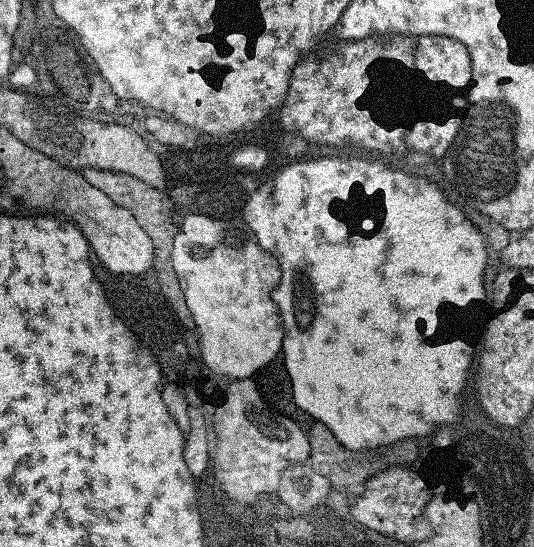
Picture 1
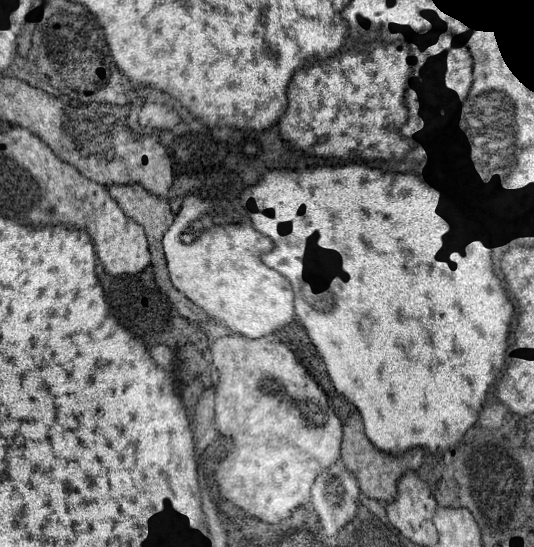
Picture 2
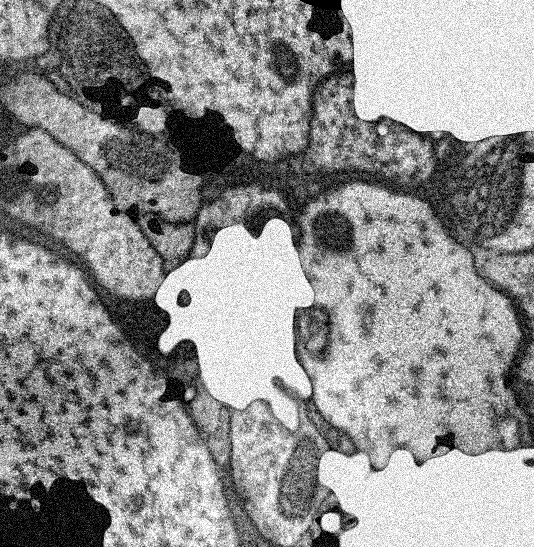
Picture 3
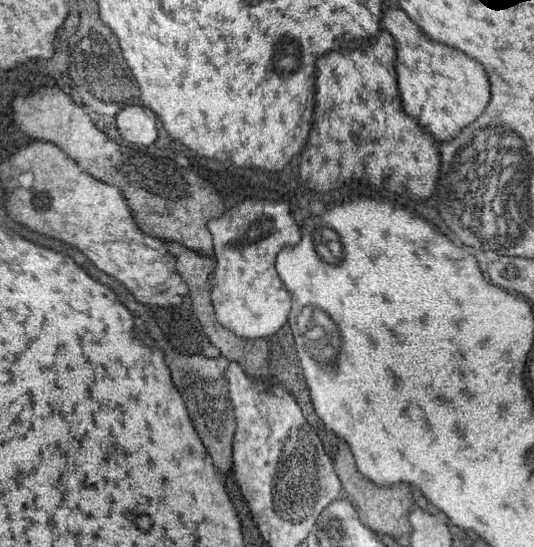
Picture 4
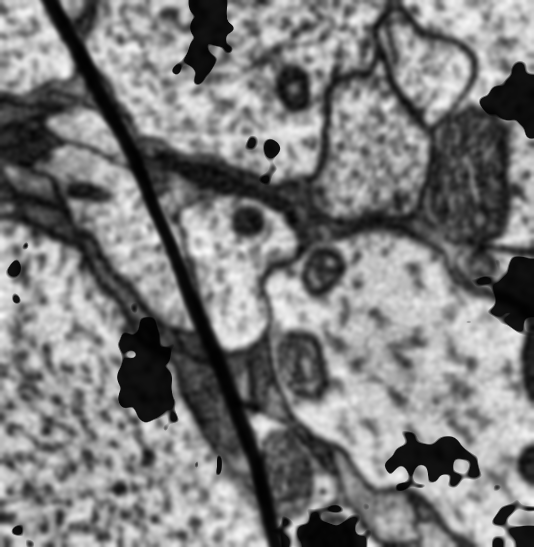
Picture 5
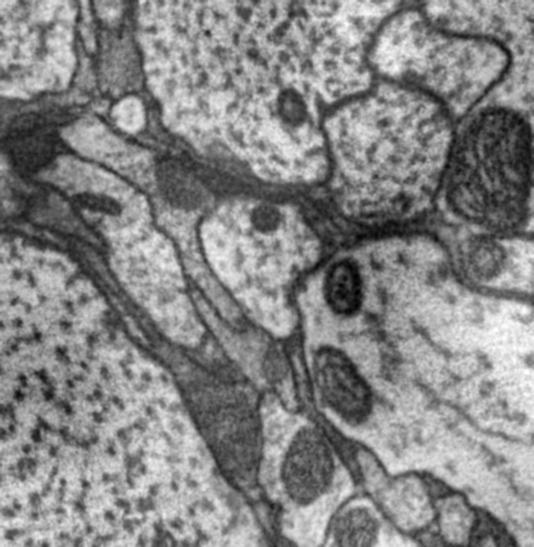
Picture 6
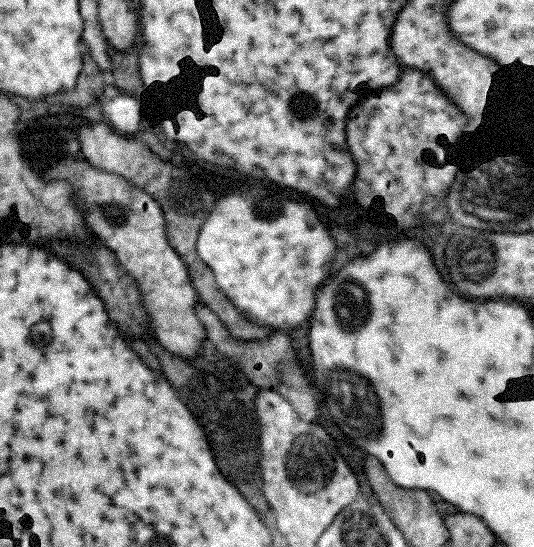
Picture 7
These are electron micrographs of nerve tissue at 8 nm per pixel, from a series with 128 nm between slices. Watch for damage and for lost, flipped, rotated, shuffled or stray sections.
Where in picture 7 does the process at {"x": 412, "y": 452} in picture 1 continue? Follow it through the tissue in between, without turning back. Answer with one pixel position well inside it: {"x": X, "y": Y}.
{"x": 412, "y": 512}

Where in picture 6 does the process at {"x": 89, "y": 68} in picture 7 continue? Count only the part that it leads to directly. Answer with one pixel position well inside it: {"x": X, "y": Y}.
{"x": 81, "y": 94}

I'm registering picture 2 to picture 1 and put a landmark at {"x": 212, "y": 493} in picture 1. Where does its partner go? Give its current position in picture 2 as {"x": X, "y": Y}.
{"x": 216, "y": 499}

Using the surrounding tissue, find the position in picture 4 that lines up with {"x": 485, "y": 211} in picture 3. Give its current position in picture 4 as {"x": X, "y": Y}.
{"x": 493, "y": 220}

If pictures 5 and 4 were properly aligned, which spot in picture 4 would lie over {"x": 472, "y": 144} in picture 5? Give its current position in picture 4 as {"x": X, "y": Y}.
{"x": 497, "y": 159}

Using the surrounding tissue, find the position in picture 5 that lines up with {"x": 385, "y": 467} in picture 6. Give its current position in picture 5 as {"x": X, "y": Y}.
{"x": 373, "y": 481}

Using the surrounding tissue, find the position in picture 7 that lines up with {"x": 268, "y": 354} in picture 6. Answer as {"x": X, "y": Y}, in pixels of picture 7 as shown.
{"x": 264, "y": 348}

